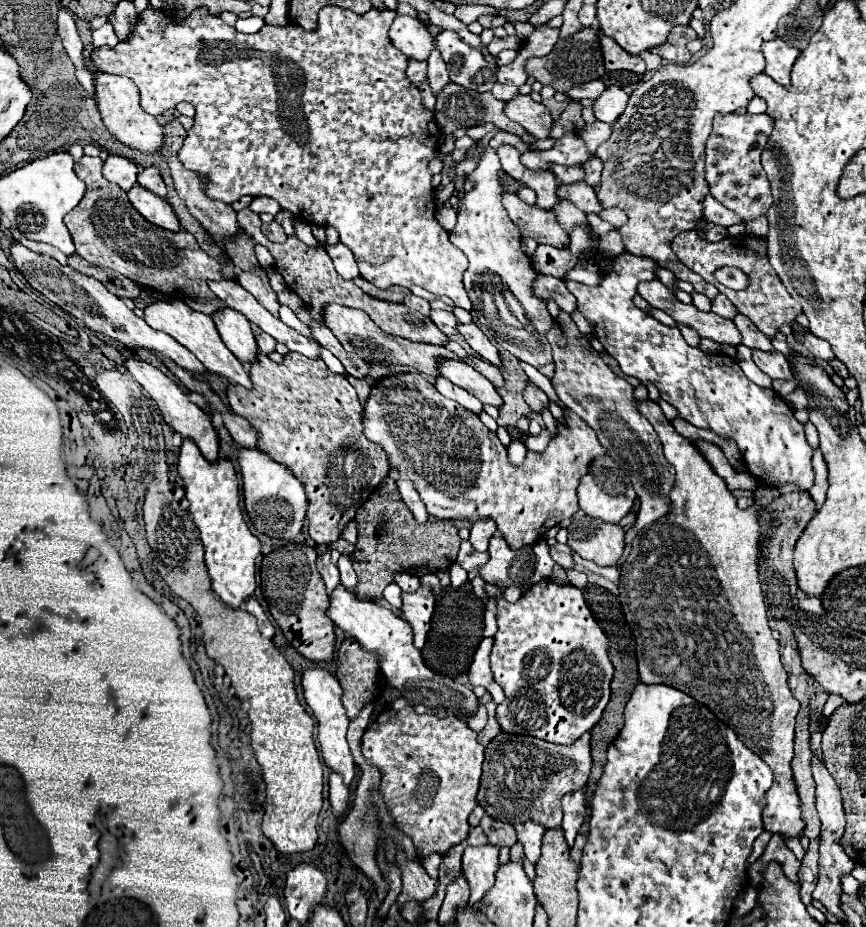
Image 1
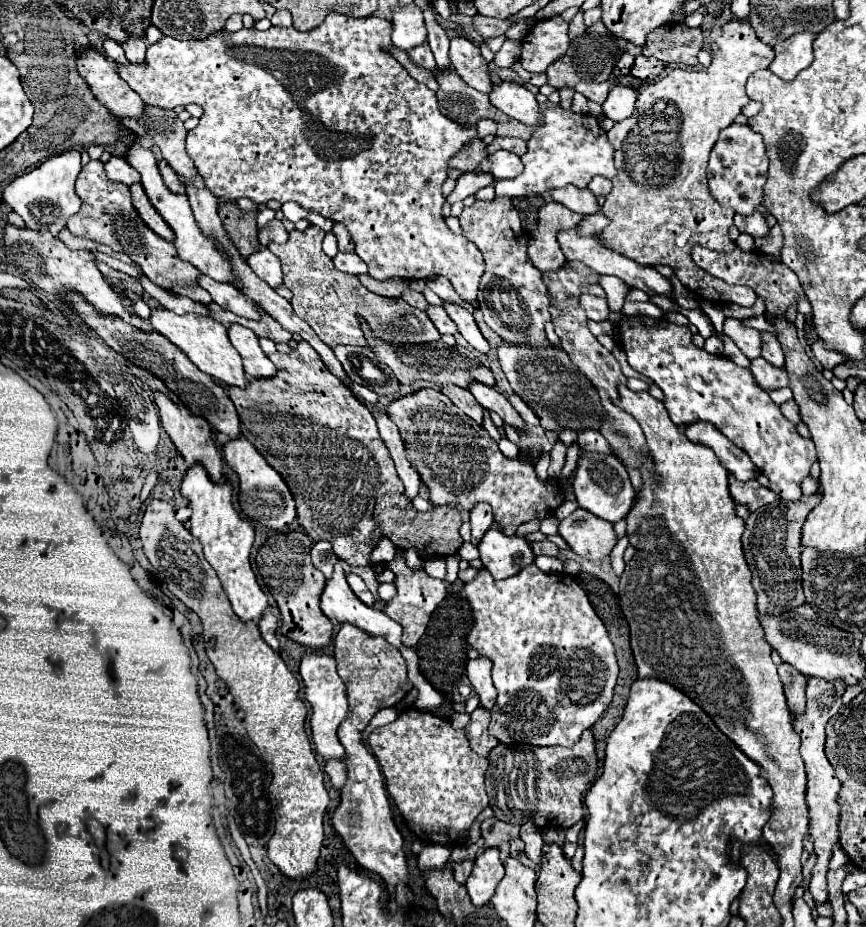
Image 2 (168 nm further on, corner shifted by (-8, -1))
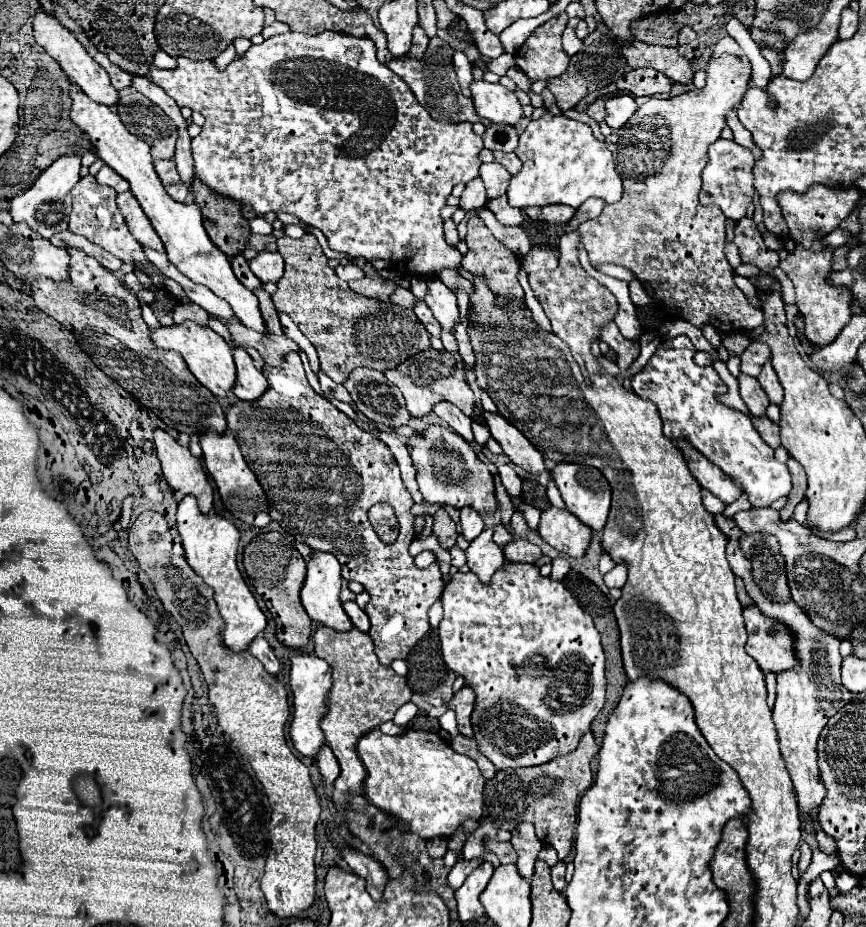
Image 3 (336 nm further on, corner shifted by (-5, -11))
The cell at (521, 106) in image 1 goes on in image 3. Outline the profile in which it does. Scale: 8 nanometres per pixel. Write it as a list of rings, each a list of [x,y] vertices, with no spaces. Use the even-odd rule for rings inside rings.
[[[481,79],[471,83],[471,93],[479,117],[491,119],[493,123],[509,123],[509,125],[517,125],[523,119],[521,103],[517,101],[515,93],[511,93],[503,85],[493,85]]]

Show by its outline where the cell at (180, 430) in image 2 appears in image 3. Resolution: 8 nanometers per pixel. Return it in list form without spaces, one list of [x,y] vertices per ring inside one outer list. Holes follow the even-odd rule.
[[[155,429],[155,453],[161,461],[163,479],[173,493],[197,497],[201,513],[209,513],[213,507],[213,487],[207,479],[201,459],[193,457],[187,447],[181,447],[167,431]]]

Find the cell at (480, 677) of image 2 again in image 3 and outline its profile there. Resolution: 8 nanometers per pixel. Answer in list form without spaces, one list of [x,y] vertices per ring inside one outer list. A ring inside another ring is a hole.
[[[465,685],[459,693],[455,693],[451,701],[447,701],[447,707],[455,711],[457,729],[459,729],[459,733],[465,735],[465,737],[473,737],[473,729],[471,729],[473,703],[475,703],[475,693],[471,693],[471,689],[469,689],[467,685]]]

